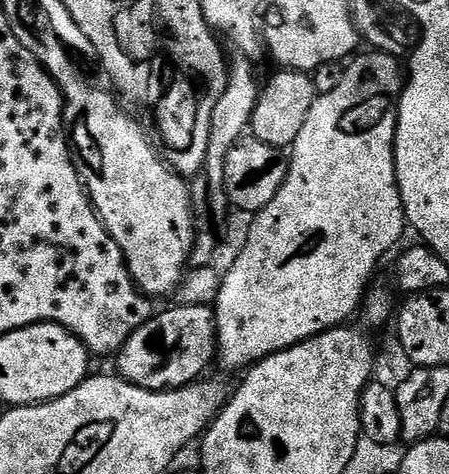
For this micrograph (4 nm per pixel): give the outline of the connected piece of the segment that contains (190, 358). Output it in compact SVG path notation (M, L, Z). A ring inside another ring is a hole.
M171 305L171 310L155 313L122 346L116 355L117 373L126 382L145 390L179 390L201 379L215 361L218 329L208 306Z

